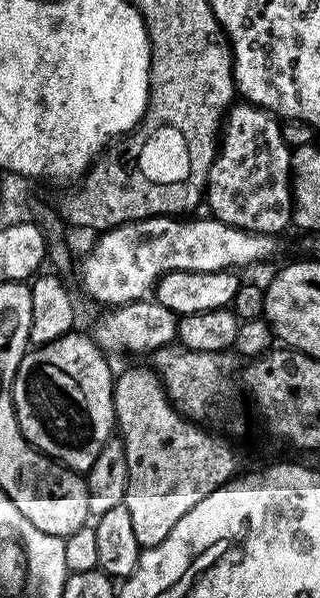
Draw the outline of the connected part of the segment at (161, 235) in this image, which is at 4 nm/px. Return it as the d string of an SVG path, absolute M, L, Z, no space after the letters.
M150 216L144 220L128 220L126 224L100 232L94 237L95 245L88 250L77 264L77 277L83 292L92 296L103 306L130 304L132 300L142 300L159 279L170 272L222 272L240 270L250 264L259 264L275 252L274 235L266 232L246 232L244 228L234 228L214 218L191 220L195 218L176 218L174 216Z

